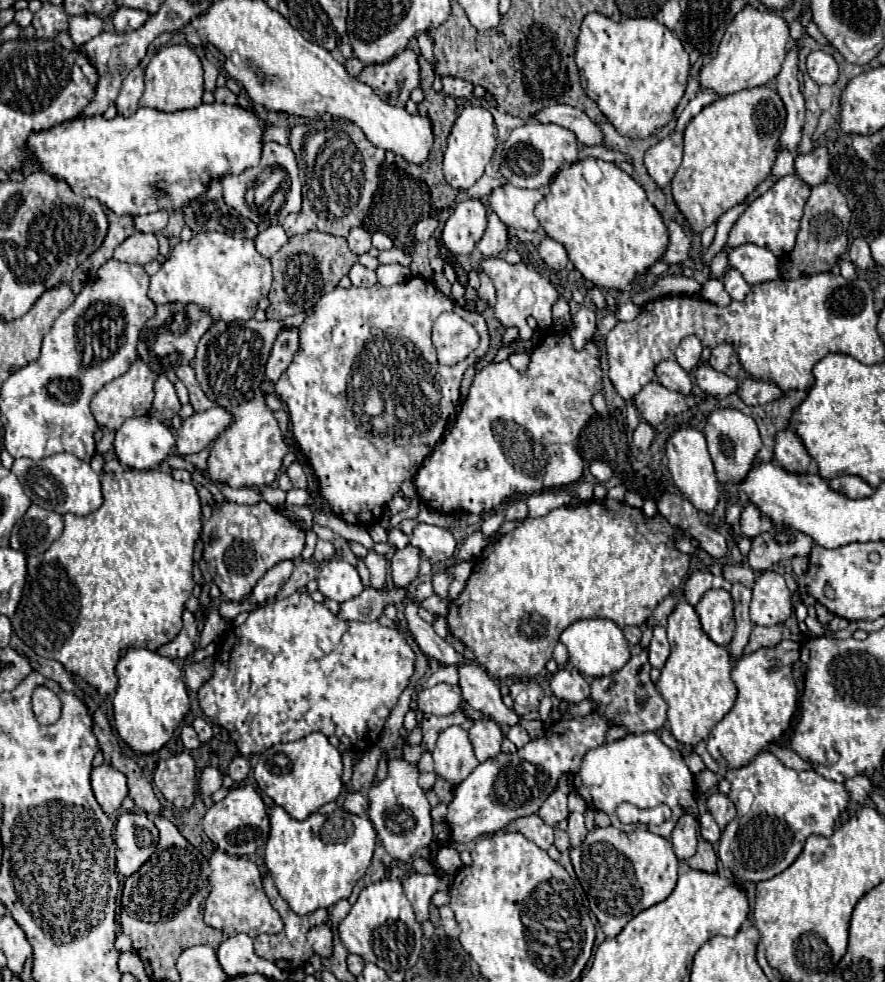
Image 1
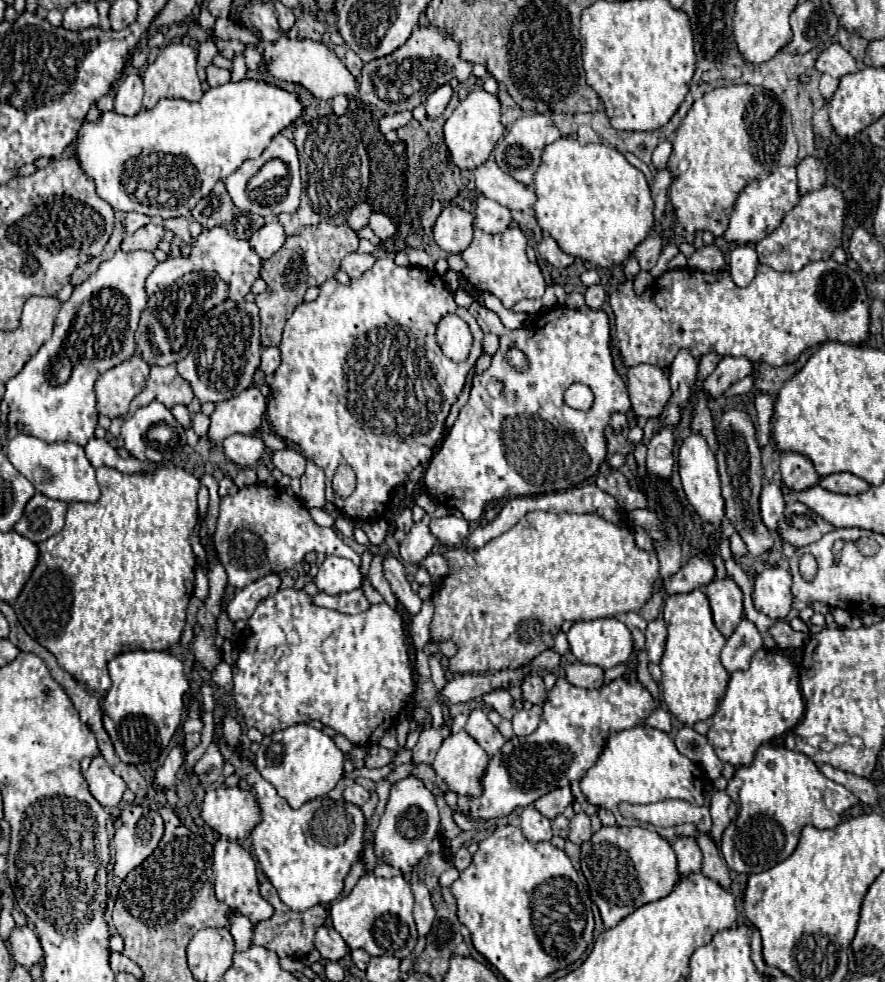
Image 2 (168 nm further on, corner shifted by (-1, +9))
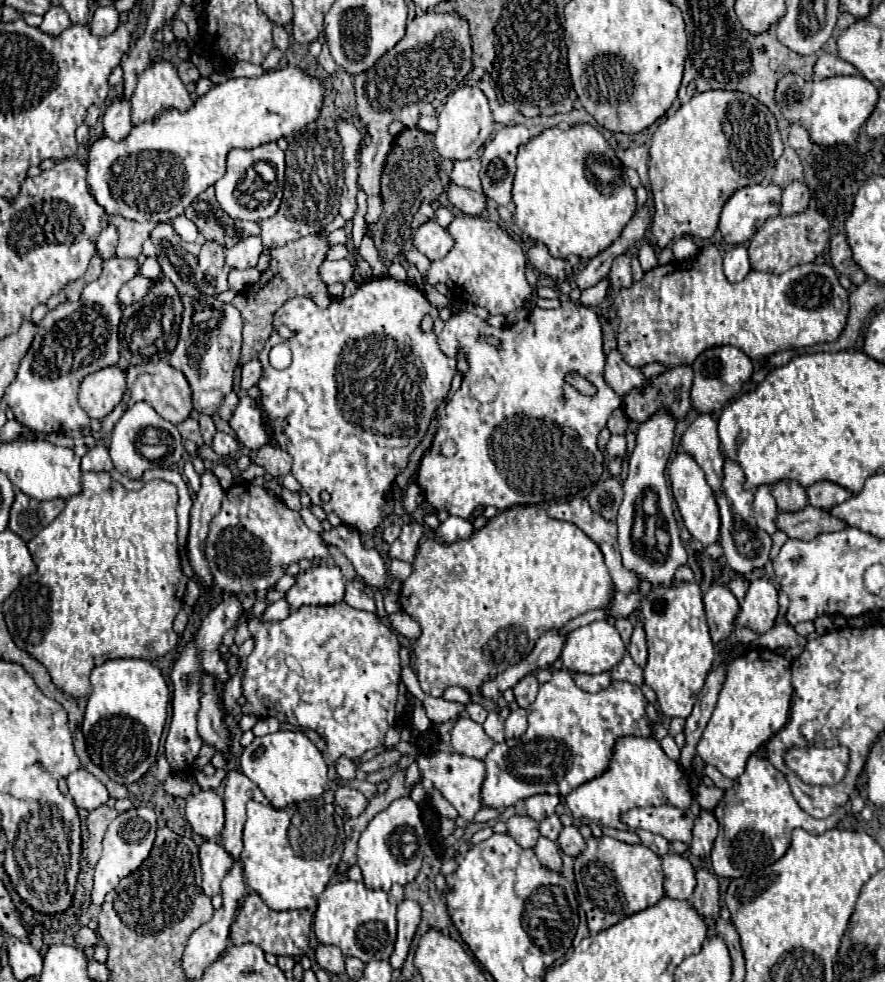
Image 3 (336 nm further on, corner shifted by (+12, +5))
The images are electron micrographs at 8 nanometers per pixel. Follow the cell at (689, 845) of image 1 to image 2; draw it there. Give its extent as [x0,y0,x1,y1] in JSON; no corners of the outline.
[672,836,702,876]

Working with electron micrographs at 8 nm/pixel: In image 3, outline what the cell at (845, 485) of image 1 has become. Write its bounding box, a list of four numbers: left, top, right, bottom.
[807,482,851,510]

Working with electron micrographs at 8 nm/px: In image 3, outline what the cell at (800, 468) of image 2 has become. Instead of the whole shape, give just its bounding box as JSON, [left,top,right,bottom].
[773,480,807,512]

